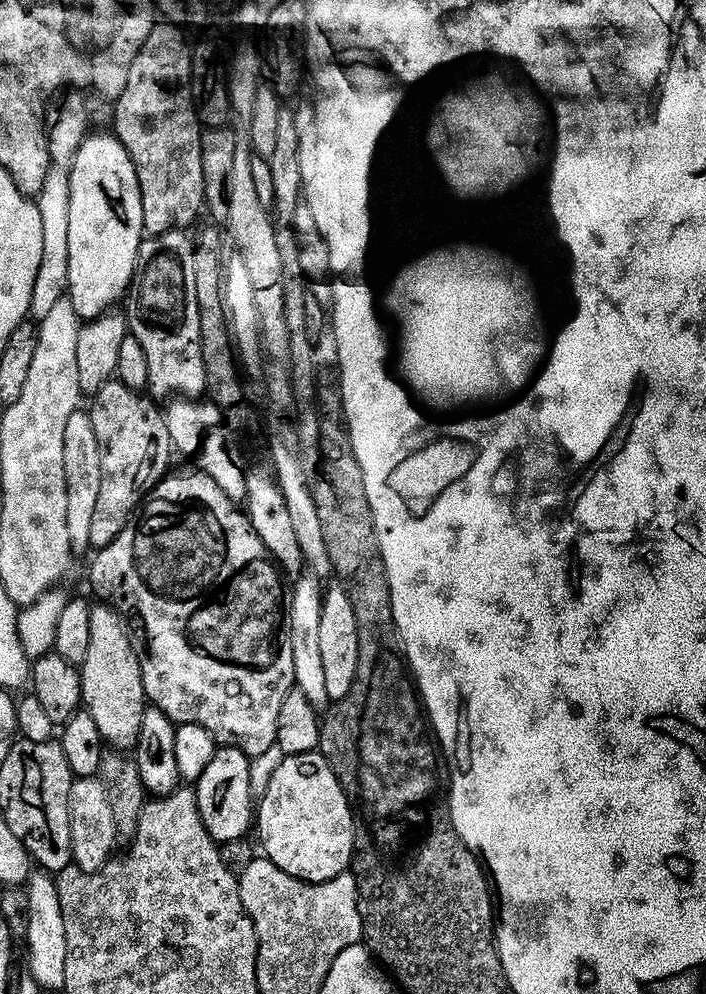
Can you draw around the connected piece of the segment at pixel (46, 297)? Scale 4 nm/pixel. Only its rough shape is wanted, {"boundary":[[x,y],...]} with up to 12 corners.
{"boundary":[[49,167],[40,195],[42,262],[28,316],[68,291],[68,169]]}

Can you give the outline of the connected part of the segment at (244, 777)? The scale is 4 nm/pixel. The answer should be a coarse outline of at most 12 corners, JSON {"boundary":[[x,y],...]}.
{"boundary":[[217,747],[194,782],[213,840],[254,824],[251,759]]}

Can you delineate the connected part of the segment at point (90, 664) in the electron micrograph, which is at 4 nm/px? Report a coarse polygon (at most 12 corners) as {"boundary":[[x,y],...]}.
{"boundary":[[96,602],[78,665],[105,745],[132,746],[146,707],[123,618]]}

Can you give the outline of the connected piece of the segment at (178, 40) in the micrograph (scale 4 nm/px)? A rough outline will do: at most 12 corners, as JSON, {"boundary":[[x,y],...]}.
{"boundary":[[152,25],[114,101],[149,236],[205,203],[193,49]]}

